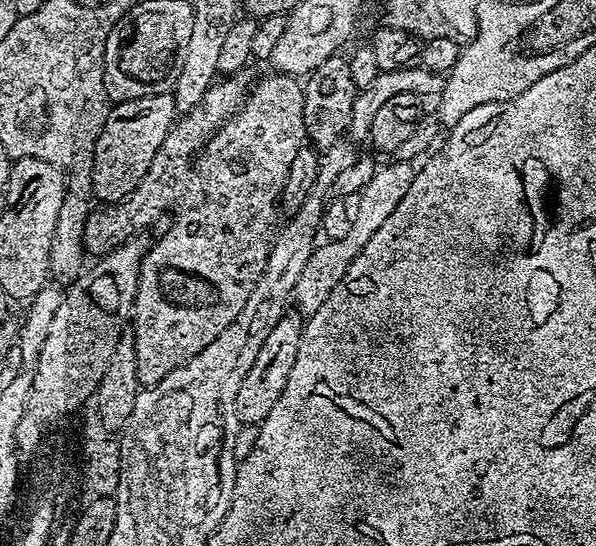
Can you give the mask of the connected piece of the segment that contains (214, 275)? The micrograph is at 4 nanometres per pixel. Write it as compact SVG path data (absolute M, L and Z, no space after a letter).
M270 73L270 76L250 95L250 100L238 111L235 119L230 119L222 127L222 132L210 143L206 156L193 171L194 154L206 143L206 138L218 127L222 119L222 91L214 85L204 99L192 109L181 127L169 131L152 157L152 165L144 173L137 189L127 195L121 203L107 206L106 211L91 210L86 218L84 247L87 252L113 251L123 242L122 231L138 231L158 219L162 211L173 205L174 199L182 208L174 219L174 224L159 237L145 252L142 272L139 275L138 291L132 310L132 326L135 335L136 369L138 382L143 388L154 387L172 369L180 369L200 349L208 349L232 321L236 313L244 309L256 281L266 268L266 258L270 256L270 245L274 214L279 214L284 181L288 181L288 169L296 153L304 145L304 97L303 84L293 75Z

